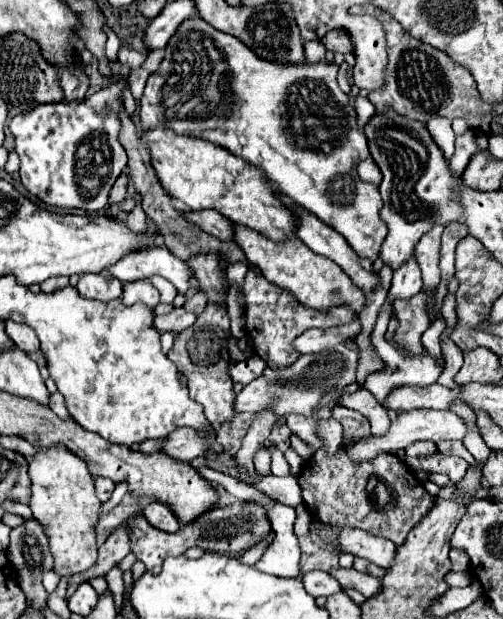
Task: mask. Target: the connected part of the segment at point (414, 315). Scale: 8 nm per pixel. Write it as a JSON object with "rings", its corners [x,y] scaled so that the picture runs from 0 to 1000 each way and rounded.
{"rings":[[[831,473],[811,486],[783,489],[791,528],[783,535],[783,551],[807,567],[807,574],[827,577],[843,570],[835,554],[839,538],[851,532],[851,506],[847,506],[847,473]]]}

